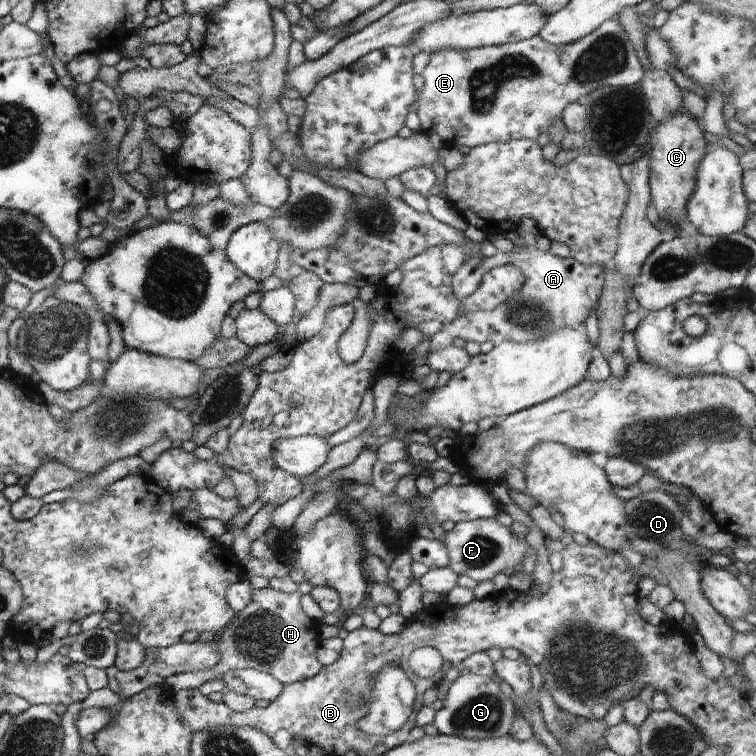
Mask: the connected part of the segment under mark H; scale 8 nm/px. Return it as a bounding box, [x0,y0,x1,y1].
[213,587,323,685]

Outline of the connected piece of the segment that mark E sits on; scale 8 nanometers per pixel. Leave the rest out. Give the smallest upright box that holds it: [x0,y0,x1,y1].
[416,18,645,147]

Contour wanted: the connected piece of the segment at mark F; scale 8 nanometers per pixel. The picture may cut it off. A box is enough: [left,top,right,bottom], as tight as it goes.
[445,518,530,582]

